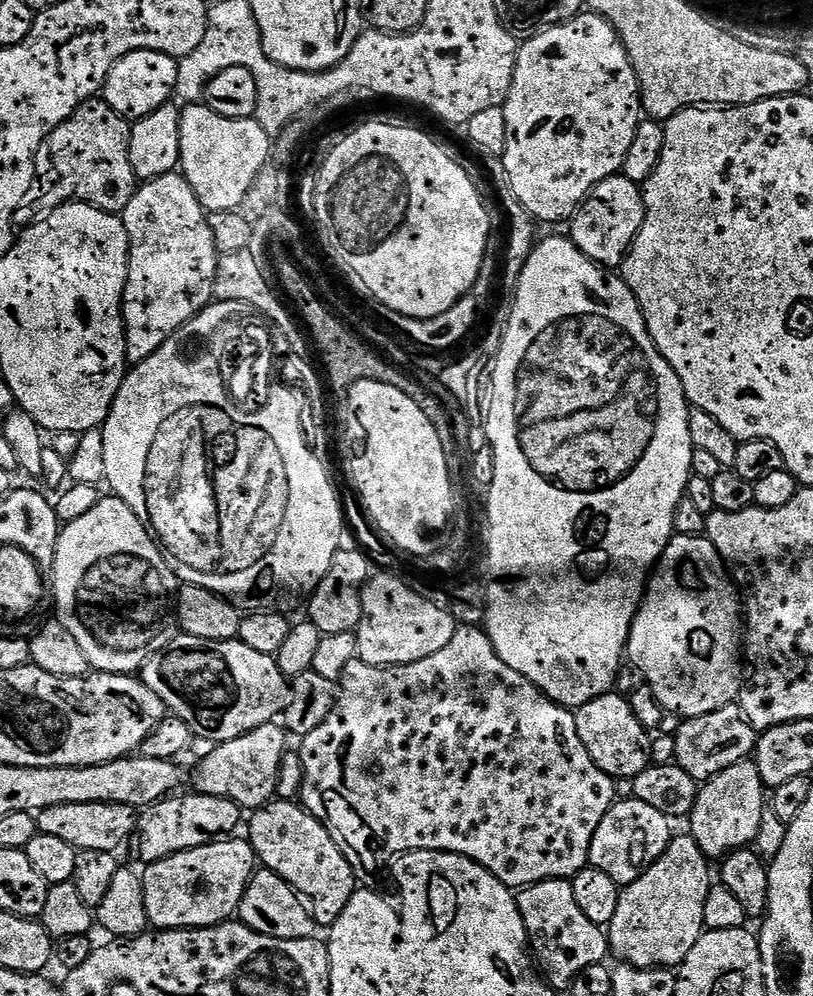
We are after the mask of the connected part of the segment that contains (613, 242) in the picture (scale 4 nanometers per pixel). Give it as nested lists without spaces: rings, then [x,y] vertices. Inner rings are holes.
[[[617,174],[595,184],[580,207],[572,213],[570,239],[576,243],[578,250],[582,250],[582,254],[586,254],[586,258],[612,270],[623,265],[624,257],[628,255],[636,235],[640,233],[643,221],[644,194],[641,185]]]

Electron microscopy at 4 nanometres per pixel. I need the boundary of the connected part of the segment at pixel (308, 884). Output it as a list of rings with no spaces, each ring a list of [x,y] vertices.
[[[277,799],[269,802],[263,808],[255,809],[251,813],[252,825],[246,833],[252,848],[256,851],[256,859],[263,867],[269,868],[278,878],[282,878],[293,890],[299,892],[301,897],[310,905],[312,916],[321,929],[331,928],[332,923],[346,910],[346,902],[358,891],[358,874],[350,866],[348,859],[338,850],[334,838],[324,829],[324,823],[314,819],[308,809],[291,800]]]

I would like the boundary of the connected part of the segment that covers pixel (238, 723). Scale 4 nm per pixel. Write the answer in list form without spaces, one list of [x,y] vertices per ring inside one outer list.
[[[177,634],[167,648],[148,657],[142,669],[142,679],[171,715],[182,718],[193,729],[200,731],[201,728],[206,735],[213,736],[216,742],[242,738],[250,734],[250,730],[273,723],[283,713],[286,703],[286,677],[276,665],[275,656],[258,654],[258,650],[250,650],[250,646],[238,638],[207,640]]]

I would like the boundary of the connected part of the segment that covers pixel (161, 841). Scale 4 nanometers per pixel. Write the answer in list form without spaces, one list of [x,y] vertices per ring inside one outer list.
[[[173,794],[156,804],[150,804],[138,816],[138,831],[135,833],[135,843],[140,843],[141,865],[147,866],[170,858],[179,852],[201,848],[219,840],[227,840],[240,824],[242,810],[234,802],[226,798],[213,796],[180,796]]]

